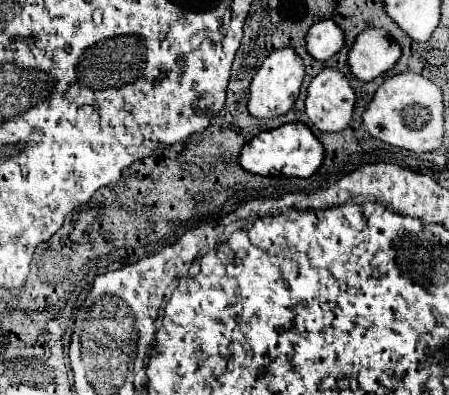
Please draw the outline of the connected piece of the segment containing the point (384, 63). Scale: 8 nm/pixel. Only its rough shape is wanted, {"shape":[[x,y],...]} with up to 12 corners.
{"shape":[[365,30],[347,62],[371,82],[397,64],[401,46],[385,30]]}

